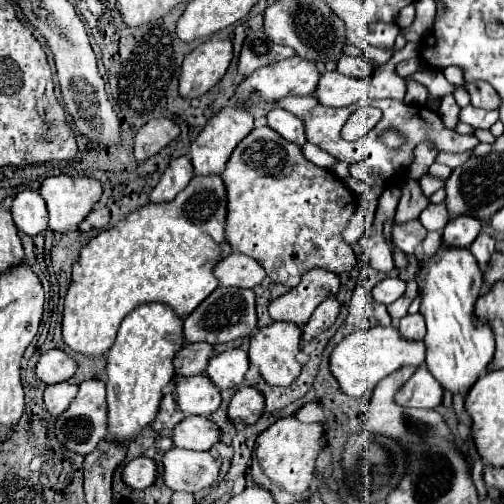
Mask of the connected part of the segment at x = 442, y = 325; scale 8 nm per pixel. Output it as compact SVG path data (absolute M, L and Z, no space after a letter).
M440 247L440 251L420 269L420 275L426 281L420 307L428 327L424 337L426 347L430 349L430 353L426 353L426 367L440 381L444 391L466 397L478 377L486 373L496 349L490 323L478 319L474 313L474 305L484 289L482 271L468 249Z

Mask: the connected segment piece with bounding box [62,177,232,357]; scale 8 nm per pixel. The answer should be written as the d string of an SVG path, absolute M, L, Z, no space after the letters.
M194 177L182 193L170 203L146 205L136 213L130 213L124 221L112 229L96 235L88 245L82 247L80 259L72 267L72 283L64 299L62 315L62 337L64 343L80 355L102 357L108 353L116 339L116 331L122 319L132 313L138 305L162 303L168 305L180 319L184 319L192 309L204 301L218 279L212 277L212 267L228 253L232 247L224 239L224 219L226 219L226 189L220 177Z

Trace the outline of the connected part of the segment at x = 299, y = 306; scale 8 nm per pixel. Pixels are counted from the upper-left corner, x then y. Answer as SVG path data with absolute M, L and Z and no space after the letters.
M318 267L308 269L306 275L302 275L300 285L292 287L288 293L270 303L270 317L274 321L294 321L296 325L304 325L324 297L336 295L338 289L340 279L336 273Z

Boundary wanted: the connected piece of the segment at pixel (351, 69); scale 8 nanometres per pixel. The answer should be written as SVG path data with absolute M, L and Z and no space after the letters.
M342 57L336 69L346 77L356 77L356 79L368 79L372 75L372 67L364 57Z

